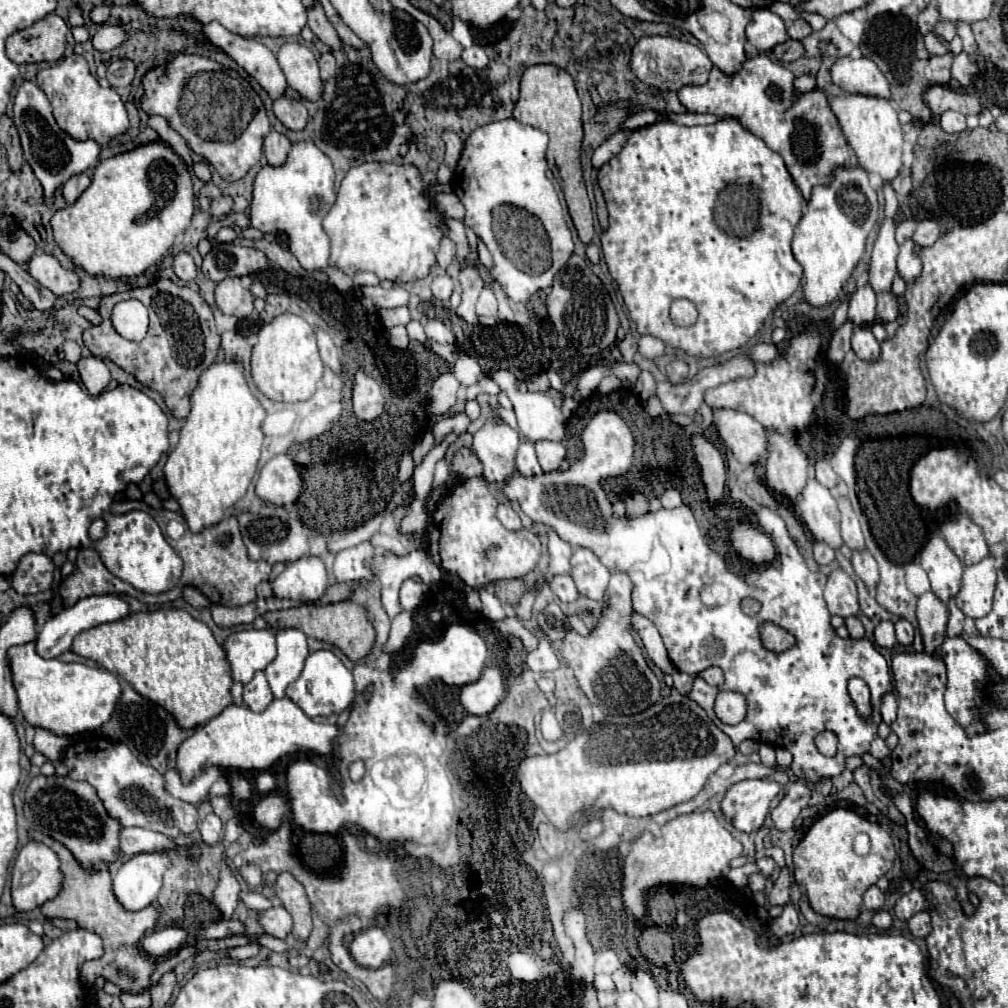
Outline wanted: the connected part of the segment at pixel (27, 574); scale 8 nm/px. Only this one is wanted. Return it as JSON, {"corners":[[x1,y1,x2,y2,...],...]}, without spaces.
{"corners":[[26,554,12,574,12,588,18,594,38,594,50,588,54,576,52,558,46,554]]}

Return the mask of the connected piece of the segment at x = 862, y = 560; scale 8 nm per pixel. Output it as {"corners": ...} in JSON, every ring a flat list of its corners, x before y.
{"corners":[[868,550,854,552,852,554,852,566,854,566,854,572,858,574,858,578,866,584,866,588,876,590,876,586,878,586,878,564,872,558,872,554]]}

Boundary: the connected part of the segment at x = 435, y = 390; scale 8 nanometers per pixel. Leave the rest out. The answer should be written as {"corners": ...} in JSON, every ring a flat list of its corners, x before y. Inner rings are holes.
{"corners":[[452,372,442,374,434,380,432,390,430,390,430,412,432,414,446,414,454,402,456,402,456,392,458,392,458,382]]}

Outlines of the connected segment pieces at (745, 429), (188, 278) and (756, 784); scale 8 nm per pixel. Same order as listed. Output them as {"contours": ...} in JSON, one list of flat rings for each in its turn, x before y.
{"contours":[[[718,410,714,412,714,422,720,438,732,450,734,458,744,464,758,464,766,458,766,428,744,412]],[[180,252,174,256,174,272,180,280,184,282,192,282,196,278,196,264,192,260,190,254,186,252]],[[742,780,728,788,720,808,724,818,740,832,756,832,762,828,770,810,770,802,780,792,774,780]]]}

